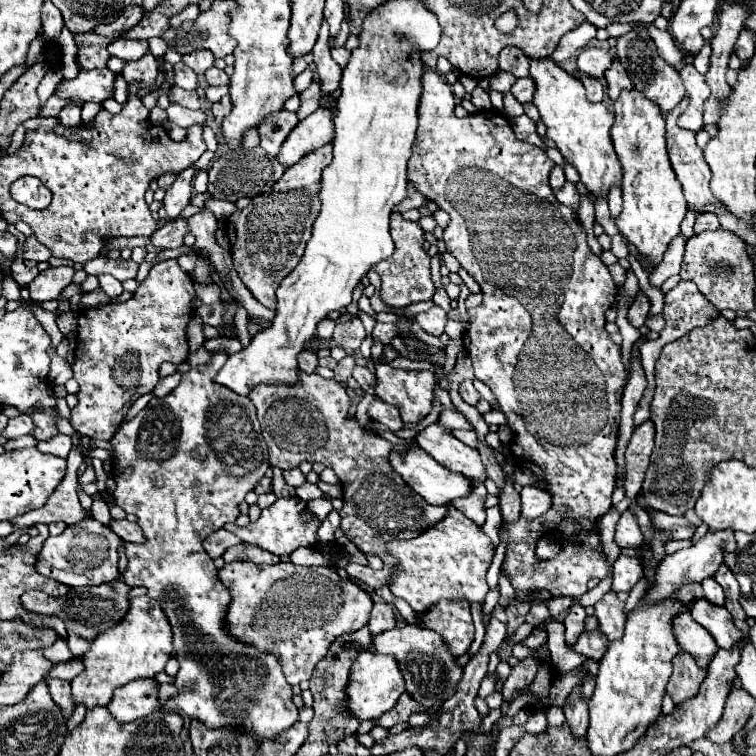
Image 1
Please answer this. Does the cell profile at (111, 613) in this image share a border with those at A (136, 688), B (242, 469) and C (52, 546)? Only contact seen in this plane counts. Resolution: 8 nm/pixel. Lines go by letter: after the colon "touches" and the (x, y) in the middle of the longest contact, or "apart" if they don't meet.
A: apart
B: touches (125, 582)
C: touches (108, 581)

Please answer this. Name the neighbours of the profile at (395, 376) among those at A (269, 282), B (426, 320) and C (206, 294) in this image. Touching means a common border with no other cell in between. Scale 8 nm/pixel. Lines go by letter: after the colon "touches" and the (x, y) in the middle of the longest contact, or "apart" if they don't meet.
A: apart
B: apart
C: apart

